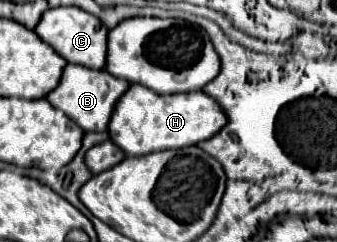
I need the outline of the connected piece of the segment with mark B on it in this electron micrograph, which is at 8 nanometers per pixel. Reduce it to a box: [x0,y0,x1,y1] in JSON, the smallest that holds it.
[47,64,129,132]

